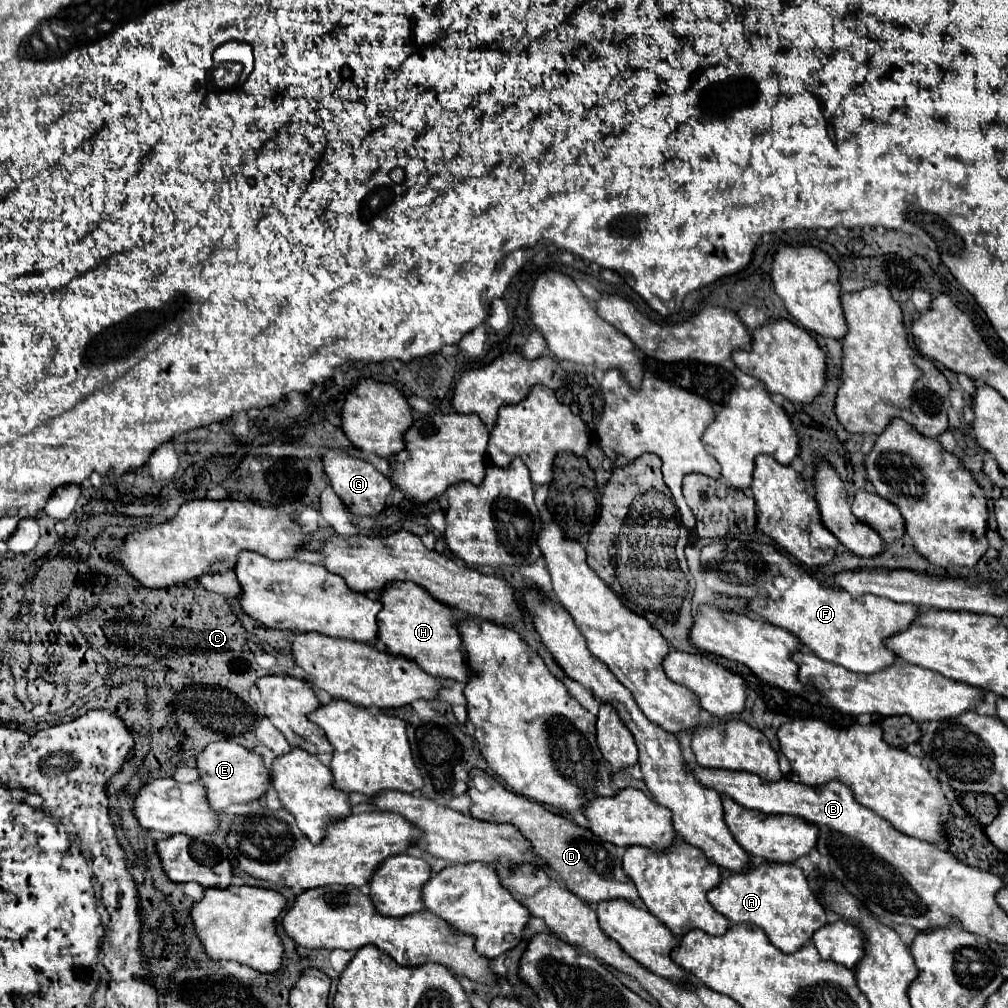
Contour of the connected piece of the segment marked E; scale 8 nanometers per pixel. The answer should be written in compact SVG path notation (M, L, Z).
M234 741L210 743L204 749L204 753L198 757L198 771L200 771L200 781L208 791L210 807L216 811L224 811L234 803L250 803L262 799L268 791L272 777L272 771L270 767L266 767L262 755L256 755Z

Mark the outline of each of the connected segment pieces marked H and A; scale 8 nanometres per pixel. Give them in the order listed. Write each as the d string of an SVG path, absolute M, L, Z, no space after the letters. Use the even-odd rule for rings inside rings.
M394 581L382 591L382 613L378 617L378 639L394 655L404 655L414 659L426 673L434 677L468 681L472 669L466 661L466 649L458 631L458 619L452 613L452 607L436 601L424 587L418 587L410 581Z
M792 863L754 865L746 875L730 875L708 893L710 905L732 923L752 923L760 927L770 943L784 953L794 953L824 927L826 911L808 887L806 875Z

